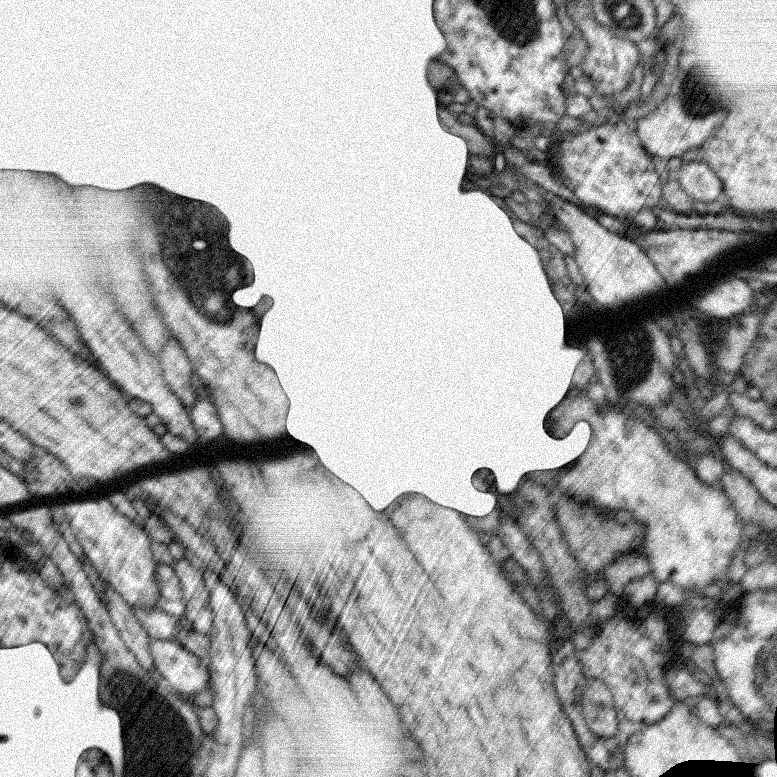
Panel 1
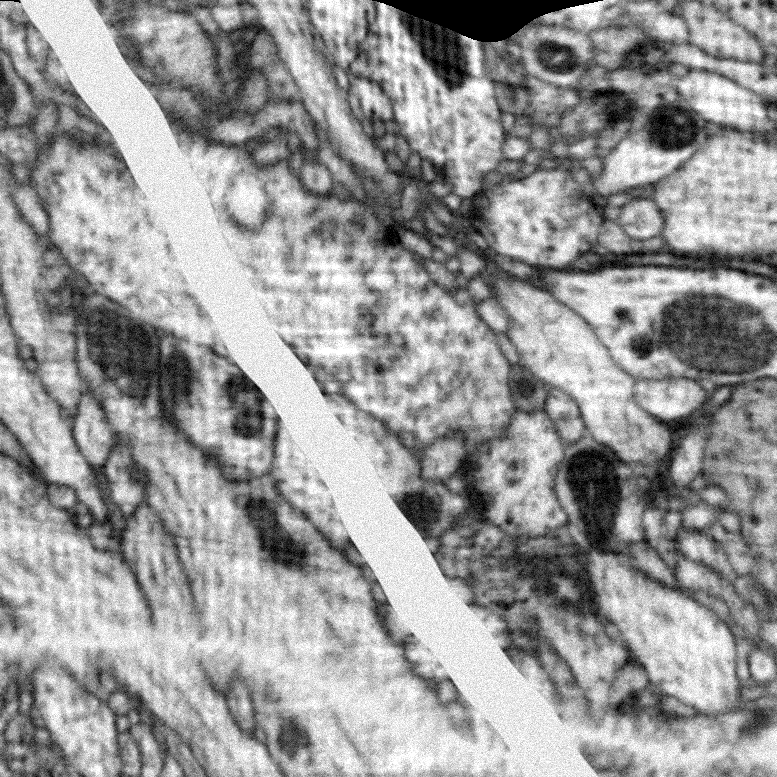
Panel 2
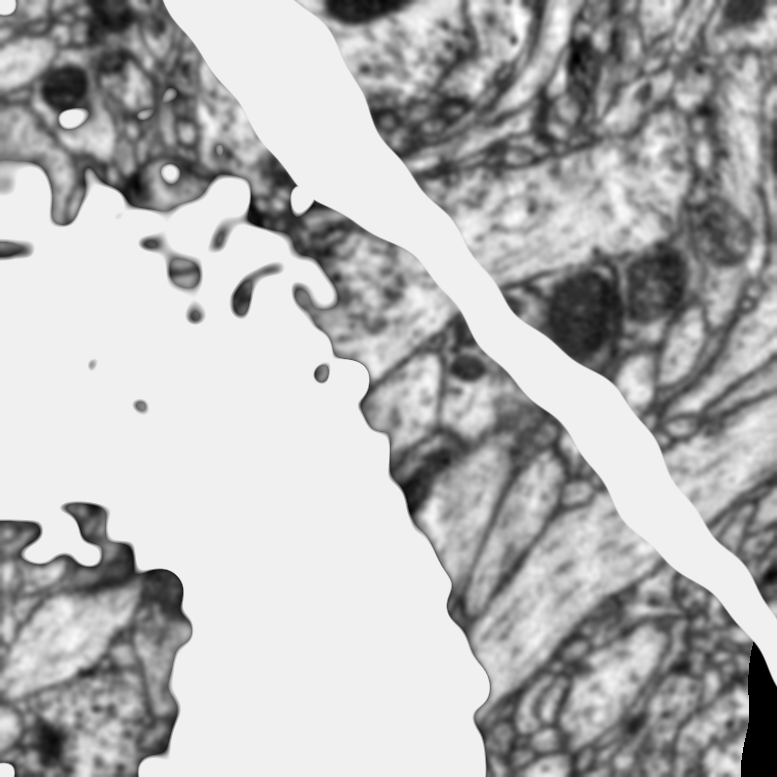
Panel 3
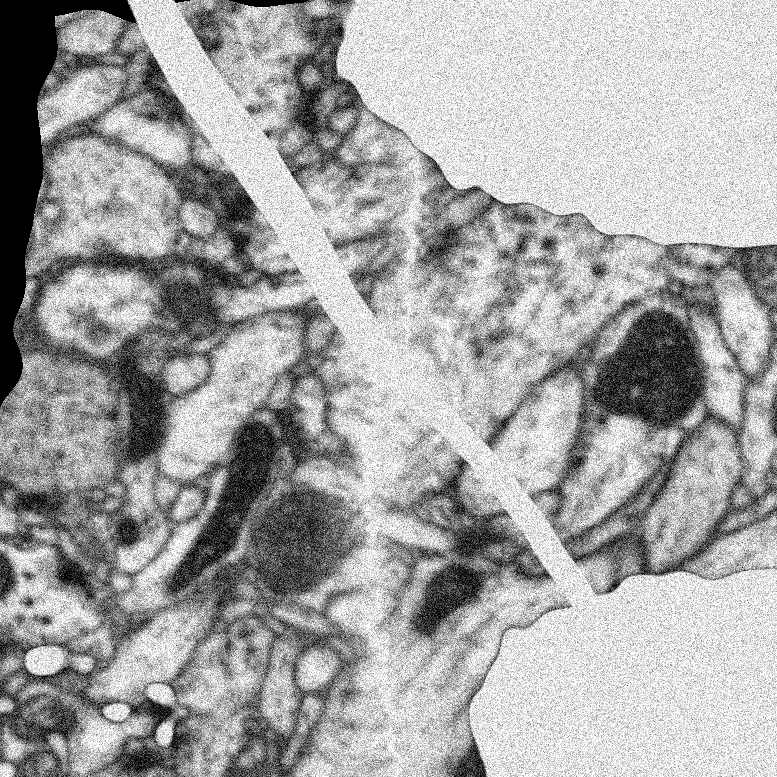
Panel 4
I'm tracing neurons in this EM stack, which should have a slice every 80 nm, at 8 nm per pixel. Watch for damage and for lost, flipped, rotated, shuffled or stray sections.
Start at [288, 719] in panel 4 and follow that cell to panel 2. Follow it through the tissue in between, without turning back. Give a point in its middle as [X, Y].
[537, 582]

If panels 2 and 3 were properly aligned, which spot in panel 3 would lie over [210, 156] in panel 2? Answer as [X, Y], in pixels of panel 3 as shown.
[601, 141]

